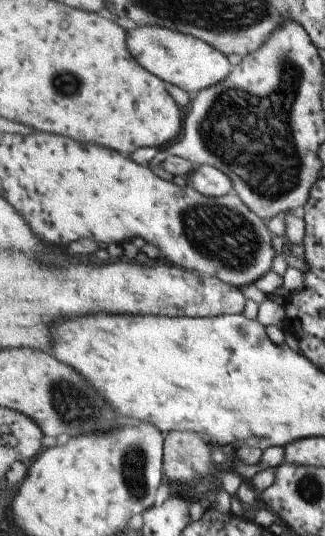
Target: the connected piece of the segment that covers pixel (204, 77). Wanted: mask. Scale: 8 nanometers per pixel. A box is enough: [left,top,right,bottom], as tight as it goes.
[127,25,233,95]

